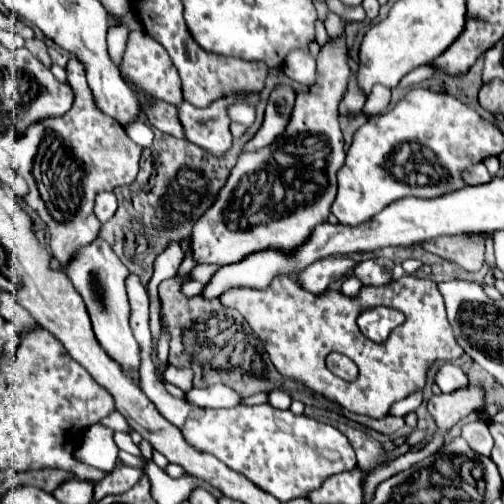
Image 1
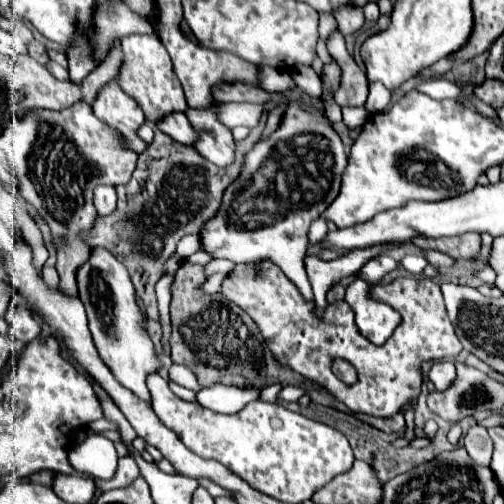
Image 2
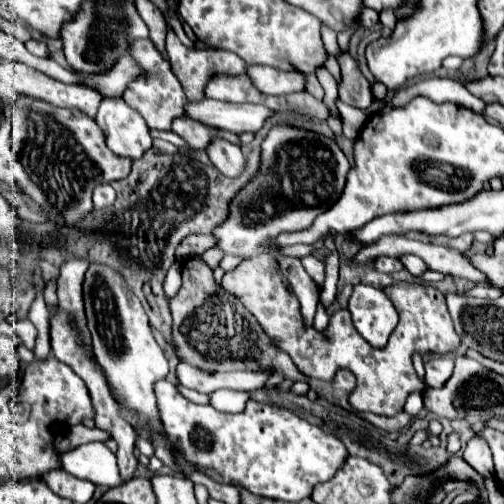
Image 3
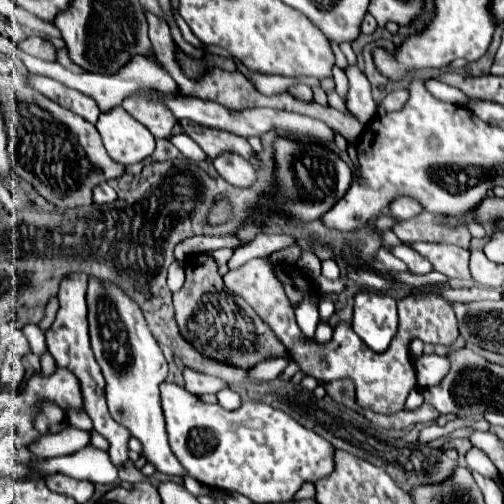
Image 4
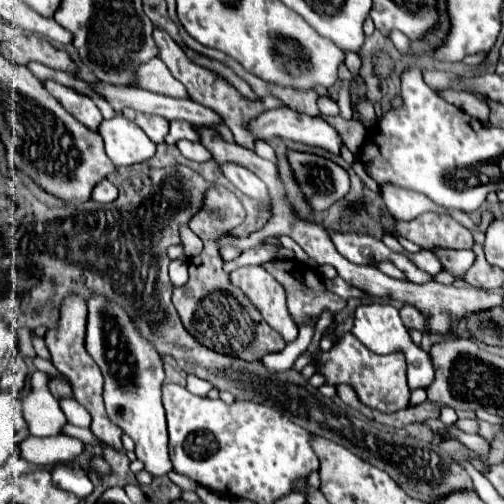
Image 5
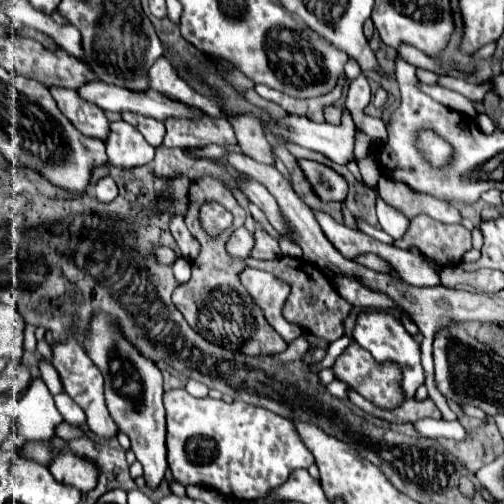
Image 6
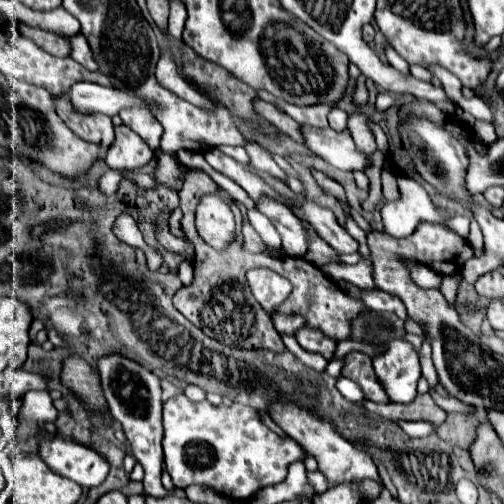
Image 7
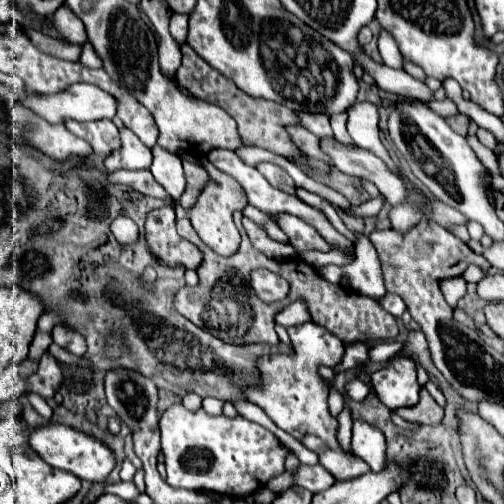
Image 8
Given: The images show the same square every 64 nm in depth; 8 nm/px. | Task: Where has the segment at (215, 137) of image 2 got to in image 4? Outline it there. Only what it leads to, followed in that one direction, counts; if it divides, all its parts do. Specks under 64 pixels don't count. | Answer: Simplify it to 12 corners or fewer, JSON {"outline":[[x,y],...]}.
{"outline":[[222,152],[212,162],[234,186],[250,186],[252,164],[236,152]]}

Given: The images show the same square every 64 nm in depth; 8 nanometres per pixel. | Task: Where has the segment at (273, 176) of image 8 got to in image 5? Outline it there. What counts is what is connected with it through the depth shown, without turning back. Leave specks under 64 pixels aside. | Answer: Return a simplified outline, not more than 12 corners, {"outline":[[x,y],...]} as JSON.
{"outline":[[154,28],[158,58],[188,96],[214,108],[234,140],[254,148],[252,116],[284,106],[276,96],[242,96],[218,72],[190,62]]}

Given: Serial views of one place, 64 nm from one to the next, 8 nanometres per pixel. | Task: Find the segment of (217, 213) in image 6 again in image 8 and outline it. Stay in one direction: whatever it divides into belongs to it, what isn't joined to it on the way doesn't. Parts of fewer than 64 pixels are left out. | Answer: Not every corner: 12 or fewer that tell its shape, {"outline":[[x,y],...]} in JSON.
{"outline":[[206,156],[201,166],[210,182],[192,220],[206,246],[230,256],[240,244],[232,212],[248,204],[242,186],[216,170]]}

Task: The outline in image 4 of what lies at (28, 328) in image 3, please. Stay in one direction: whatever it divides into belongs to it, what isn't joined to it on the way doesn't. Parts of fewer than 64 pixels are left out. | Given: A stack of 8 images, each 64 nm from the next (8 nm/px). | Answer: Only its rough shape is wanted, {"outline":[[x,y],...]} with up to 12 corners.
{"outline":[[34,324],[22,326],[30,350],[42,354],[46,350],[44,332]]}

